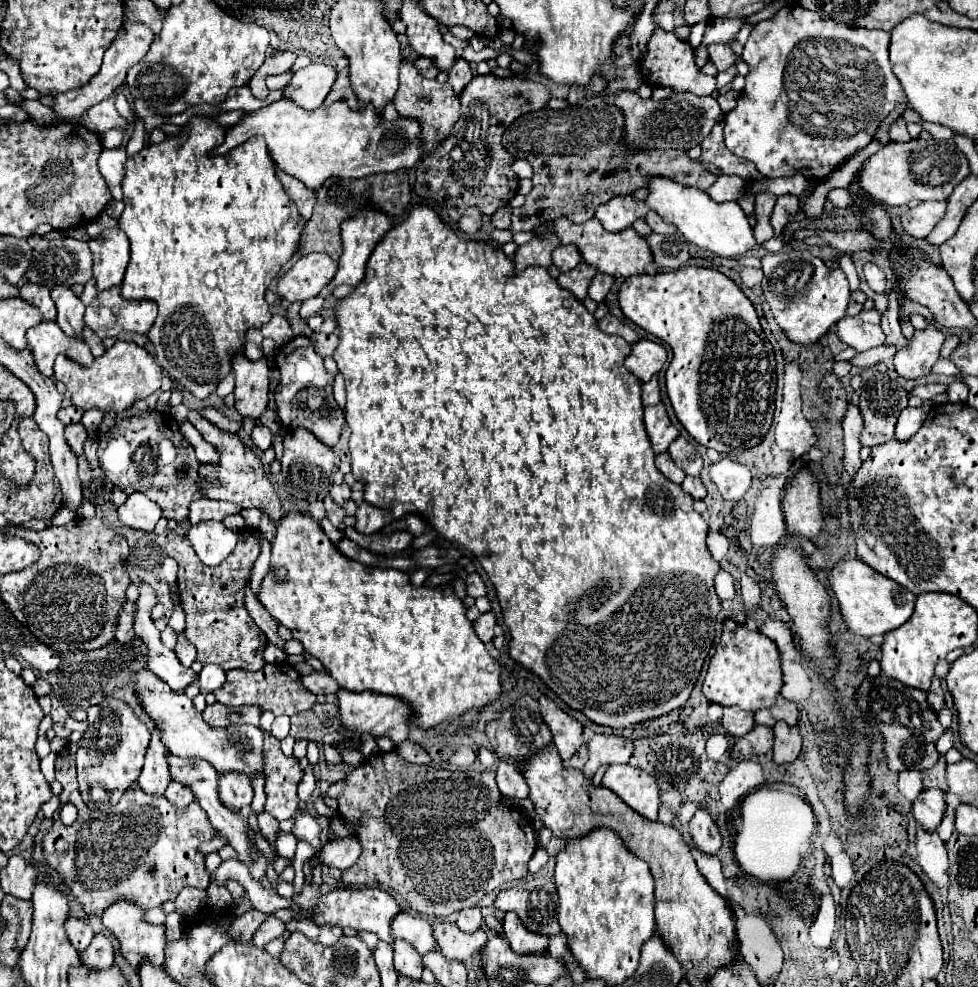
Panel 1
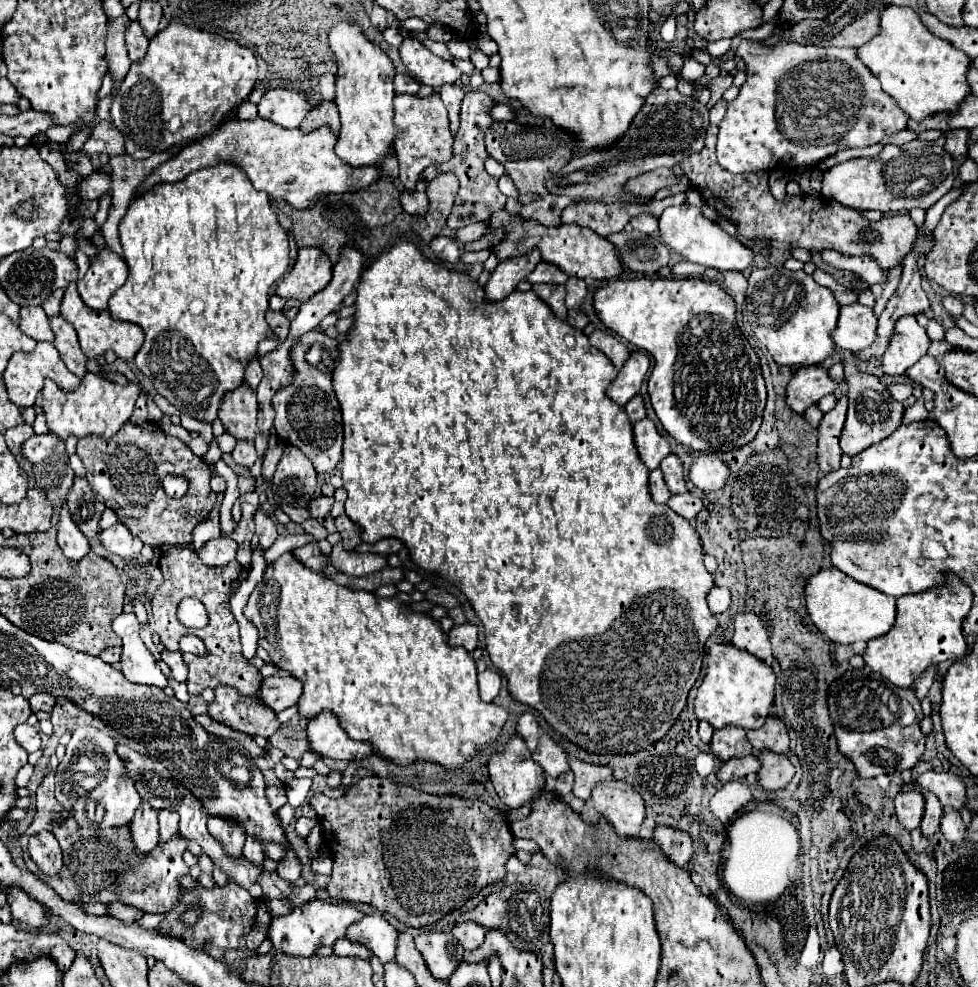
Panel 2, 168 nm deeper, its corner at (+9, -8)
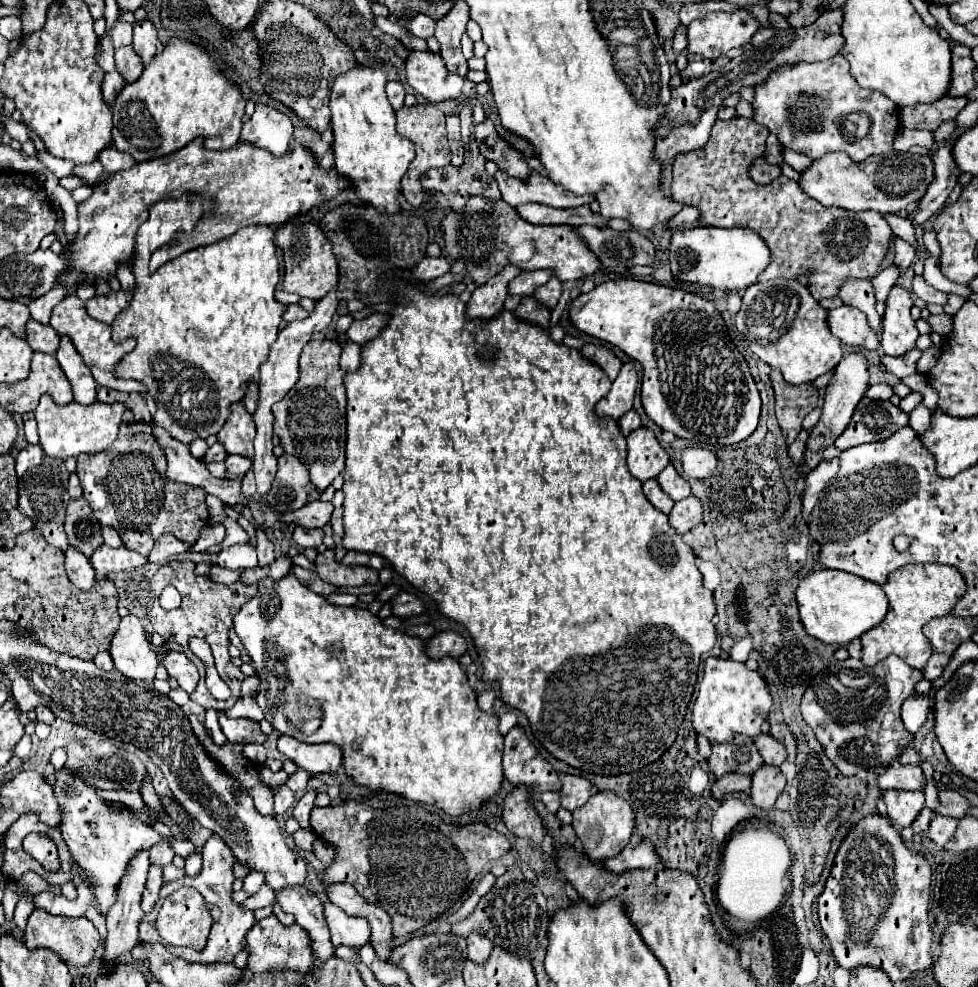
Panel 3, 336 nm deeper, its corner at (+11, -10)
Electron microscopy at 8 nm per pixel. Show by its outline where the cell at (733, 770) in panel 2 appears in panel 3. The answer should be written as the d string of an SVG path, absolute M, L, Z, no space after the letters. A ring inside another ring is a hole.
M731 773L731 775L723 775L721 779L717 779L711 787L711 793L715 799L723 799L725 795L731 795L731 793L743 793L743 791L749 791L751 787L751 777L749 775L739 775L737 773Z

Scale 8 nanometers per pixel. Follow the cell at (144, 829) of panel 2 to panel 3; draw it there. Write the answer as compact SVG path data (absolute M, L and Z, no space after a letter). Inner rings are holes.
M141 851L139 855L135 855L135 859L131 859L131 863L127 863L127 871L123 873L123 879L119 883L117 901L113 903L111 911L107 913L107 939L105 939L105 951L103 951L101 961L109 967L117 963L121 953L133 949L139 943L139 923L145 917L139 903L141 903L141 893L143 893L145 881L147 881L147 871L149 871L147 851Z

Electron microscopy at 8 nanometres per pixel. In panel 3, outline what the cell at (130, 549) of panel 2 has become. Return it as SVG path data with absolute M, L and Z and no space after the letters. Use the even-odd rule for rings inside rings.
M99 545L95 553L91 555L91 565L97 575L107 575L107 573L117 573L117 571L129 571L139 565L145 565L147 557L127 549L127 547L109 547L109 545Z

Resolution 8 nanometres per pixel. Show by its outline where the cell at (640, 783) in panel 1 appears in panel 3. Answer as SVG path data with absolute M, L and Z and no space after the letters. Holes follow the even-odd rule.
M599 791L593 797L589 797L589 801L583 807L573 811L571 825L577 833L577 837L581 839L583 849L589 855L589 859L599 861L599 859L617 855L629 843L631 833L635 829L635 811L631 811L631 805L621 795L615 795L613 791L611 793Z

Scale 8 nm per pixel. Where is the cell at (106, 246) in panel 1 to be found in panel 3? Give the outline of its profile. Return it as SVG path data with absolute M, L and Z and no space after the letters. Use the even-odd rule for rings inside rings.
M111 291L109 295L95 295L91 297L85 307L87 307L87 313L97 319L97 321L103 321L103 323L113 323L113 319L129 305L131 301L131 291Z

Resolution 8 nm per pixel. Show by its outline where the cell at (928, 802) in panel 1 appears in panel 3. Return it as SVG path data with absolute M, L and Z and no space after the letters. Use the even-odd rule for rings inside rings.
M883 791L883 803L887 809L887 817L901 827L909 827L915 817L921 813L925 805L923 791Z

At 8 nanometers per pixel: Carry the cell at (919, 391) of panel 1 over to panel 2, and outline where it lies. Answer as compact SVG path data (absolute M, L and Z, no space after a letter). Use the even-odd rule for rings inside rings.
M893 383L887 389L893 395L893 399L897 399L897 401L903 401L905 397L911 395L911 385L907 385L907 383Z

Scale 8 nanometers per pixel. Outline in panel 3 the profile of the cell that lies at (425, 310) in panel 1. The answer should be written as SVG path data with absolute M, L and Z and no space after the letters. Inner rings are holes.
M395 279L395 283L391 285L393 295L395 295L395 305L389 311L389 321L387 325L381 329L381 333L367 341L365 345L361 345L361 367L357 371L349 371L345 375L345 389L347 389L347 459L345 459L345 469L343 469L343 493L345 493L345 503L343 503L343 525L345 525L345 543L343 547L347 551L363 551L363 553L377 553L381 557L385 557L399 575L403 575L409 583L413 583L415 587L423 589L427 595L431 595L437 605L439 611L449 617L455 619L459 623L463 623L467 627L467 631L471 633L475 647L479 651L481 663L483 663L483 679L485 681L499 681L501 685L501 699L503 703L523 711L529 717L533 735L547 747L547 751L589 773L601 773L601 775L619 775L619 773L631 773L643 765L649 765L653 761L657 761L663 751L667 751L667 747L671 747L671 743L677 737L679 725L683 721L685 709L689 705L691 693L693 693L693 685L697 681L697 669L699 669L699 661L701 655L711 651L715 645L715 625L711 623L713 615L715 615L715 603L713 603L713 593L703 585L703 575L697 567L697 555L693 551L691 545L687 545L683 541L683 537L671 529L667 515L663 515L661 511L655 511L655 507L651 507L651 503L647 503L647 497L641 491L641 481L635 479L625 463L627 457L627 447L625 447L625 435L621 435L619 425L615 419L607 419L607 417L599 417L595 413L595 405L597 401L607 395L607 391L611 389L611 379L607 379L605 371L597 365L591 363L587 357L581 355L579 349L567 349L563 343L555 343L549 333L541 327L535 327L531 323L523 323L523 319L515 319L515 311L503 309L499 311L495 317L491 319L467 319L467 303L463 303L459 299L459 295L455 293L427 293L421 291L415 283L403 281L403 279Z

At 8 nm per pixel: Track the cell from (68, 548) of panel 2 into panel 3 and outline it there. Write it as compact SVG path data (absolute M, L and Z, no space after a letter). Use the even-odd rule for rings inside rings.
M69 547L65 551L65 571L69 581L81 591L91 589L97 579L89 557L85 557L81 551L75 551L75 547Z

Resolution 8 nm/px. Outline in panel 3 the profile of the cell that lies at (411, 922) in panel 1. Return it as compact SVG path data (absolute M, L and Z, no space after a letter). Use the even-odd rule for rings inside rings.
M325 903L325 921L331 929L331 943L333 945L347 945L347 947L363 947L371 939L371 925L363 917L347 915L341 907L333 903Z

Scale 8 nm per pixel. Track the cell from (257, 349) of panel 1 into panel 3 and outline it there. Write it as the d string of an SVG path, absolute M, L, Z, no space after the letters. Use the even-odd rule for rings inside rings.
M249 383L249 387L247 387L247 395L243 397L243 405L247 407L249 413L255 411L255 405L257 405L257 385L255 385L255 383Z

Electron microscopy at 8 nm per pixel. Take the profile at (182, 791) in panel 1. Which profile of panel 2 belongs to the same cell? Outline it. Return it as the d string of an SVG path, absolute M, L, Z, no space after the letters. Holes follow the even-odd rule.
M163 809L159 813L159 843L167 843L171 841L179 831L179 821L177 821L177 813L169 813L167 809Z

